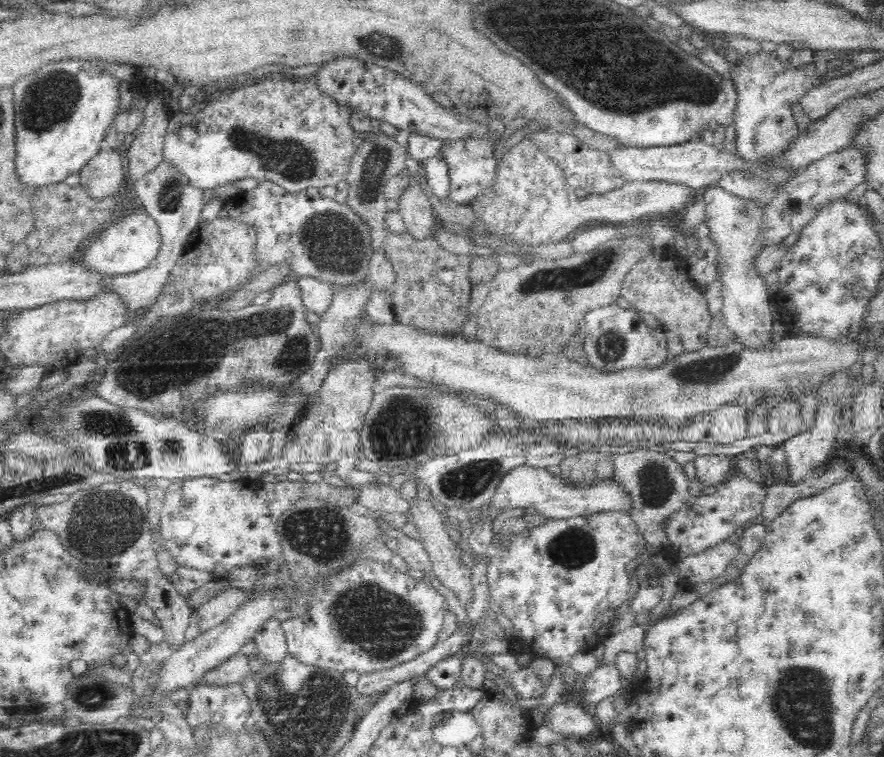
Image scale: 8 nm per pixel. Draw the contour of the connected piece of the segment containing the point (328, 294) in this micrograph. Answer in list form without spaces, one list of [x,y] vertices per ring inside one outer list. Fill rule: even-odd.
[[[295,276],[294,280],[303,291],[303,302],[313,318],[321,318],[328,312],[335,298],[335,290],[330,283],[312,277]]]

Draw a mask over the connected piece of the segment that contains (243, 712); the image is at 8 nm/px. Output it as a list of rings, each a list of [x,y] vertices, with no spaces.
[[[239,683],[224,686],[198,684],[190,687],[189,709],[186,720],[195,733],[208,724],[228,727],[239,731],[250,712],[248,697]]]

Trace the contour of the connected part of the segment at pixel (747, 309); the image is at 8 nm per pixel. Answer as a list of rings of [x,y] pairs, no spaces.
[[[720,186],[704,188],[701,198],[705,202],[705,217],[709,239],[716,247],[717,280],[720,281],[723,308],[721,313],[728,330],[732,330],[737,342],[745,346],[771,347],[777,337],[773,334],[773,323],[777,317],[773,302],[768,300],[774,291],[772,278],[763,277],[757,268],[757,259],[764,250],[760,236],[766,228],[766,209],[740,195],[728,192]]]

